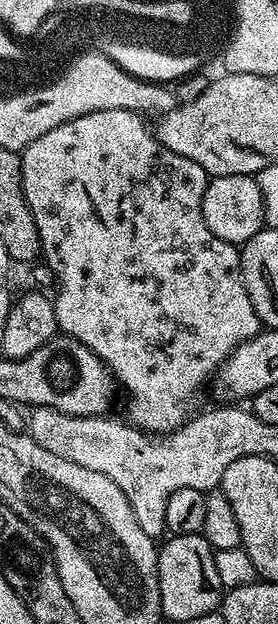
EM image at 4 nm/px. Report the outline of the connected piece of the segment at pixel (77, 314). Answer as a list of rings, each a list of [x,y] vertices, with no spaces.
[[[101,109],[99,112],[85,113],[84,116],[65,121],[55,129],[50,129],[49,133],[37,138],[21,152],[23,192],[25,201],[33,213],[33,221],[37,221],[37,233],[43,242],[42,258],[47,258],[56,281],[60,283],[59,292],[53,295],[59,331],[88,347],[115,376],[116,384],[122,390],[123,387],[127,390],[131,400],[127,403],[126,418],[140,431],[160,436],[178,430],[187,422],[192,414],[191,406],[195,403],[195,394],[206,383],[208,386],[219,366],[245,340],[259,334],[261,324],[253,309],[253,301],[249,301],[249,293],[239,272],[240,248],[236,244],[221,241],[221,237],[212,233],[209,225],[205,225],[201,201],[209,182],[207,171],[201,169],[197,161],[189,161],[189,157],[181,157],[165,145],[161,145],[152,128],[146,127],[143,121],[144,116],[133,111]]]

